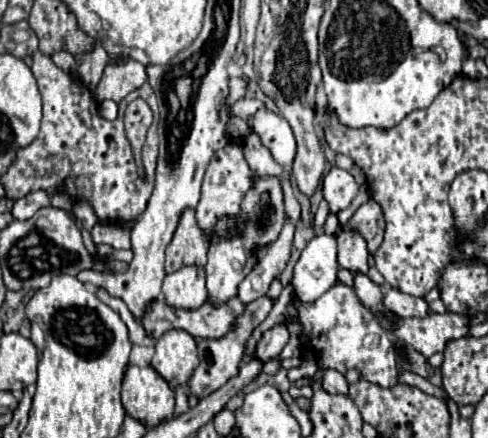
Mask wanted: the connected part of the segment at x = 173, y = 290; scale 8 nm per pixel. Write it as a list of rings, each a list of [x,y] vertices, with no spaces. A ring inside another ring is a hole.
[[[188,266],[168,274],[162,284],[162,296],[176,310],[198,310],[206,302],[204,270]]]

